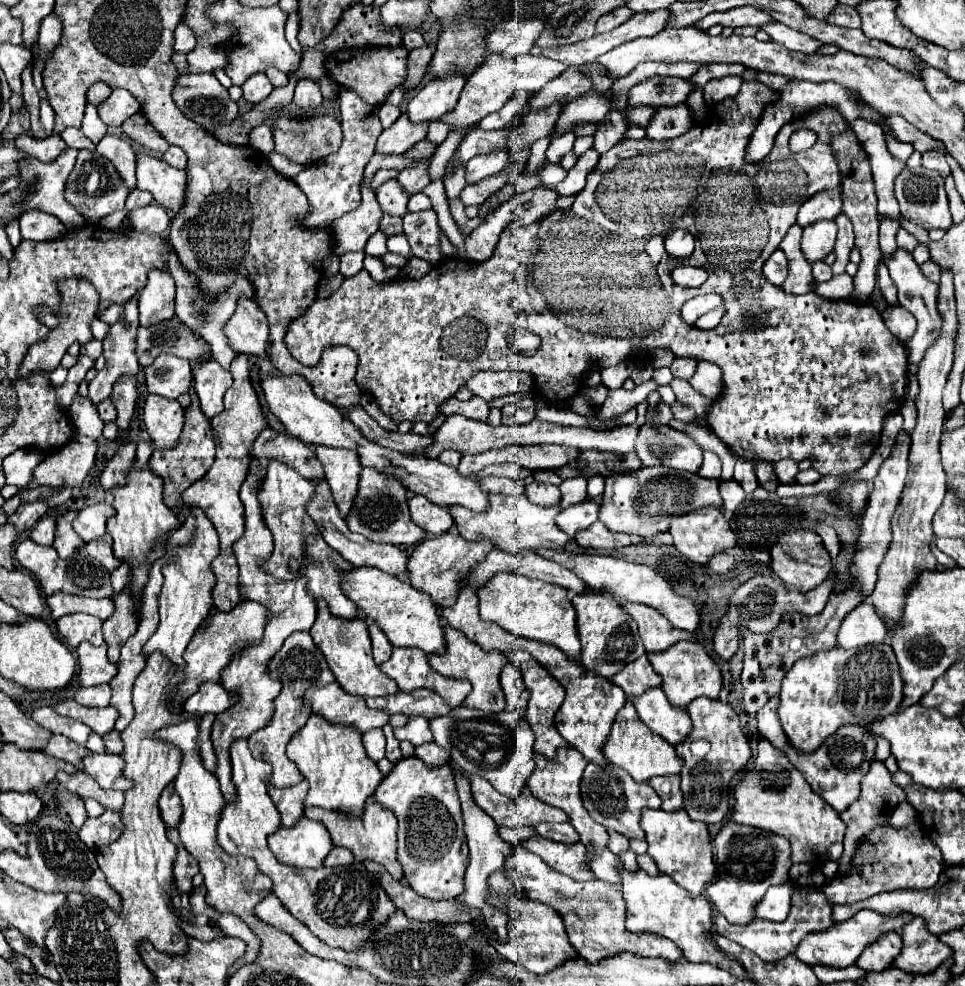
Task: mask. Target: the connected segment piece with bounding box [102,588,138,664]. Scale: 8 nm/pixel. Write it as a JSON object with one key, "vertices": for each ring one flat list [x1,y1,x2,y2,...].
{"vertices":[[126,588,114,598,114,604,116,612,104,622,102,632,108,656,116,664,120,660,120,648,138,628,138,616,134,616,134,600,130,600,130,592,126,592]]}

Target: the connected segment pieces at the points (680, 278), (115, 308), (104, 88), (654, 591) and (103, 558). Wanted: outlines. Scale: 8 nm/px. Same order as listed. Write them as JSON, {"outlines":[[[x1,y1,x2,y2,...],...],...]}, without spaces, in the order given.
{"outlines":[[[678,266,672,272,672,280,680,286,700,288,708,280,708,272,702,268,694,268,694,266]],[[111,305,106,310,100,312,99,318,105,323,112,325,116,323,116,320,118,320,120,312,122,312,122,305]],[[98,82,98,84,94,84,94,86,88,90,88,100,98,106,98,104,102,104,102,100,108,98,108,94,110,94,110,86]],[[542,548,540,554,548,560,556,560,558,564,570,568,578,578,582,578,586,582,586,586,590,590,608,592,616,598,626,598,630,602,640,602,640,604,652,606,662,616,666,616,676,628,682,628,690,634,694,634,696,628,700,626,700,612,698,612,696,604,690,598,678,596,672,590,668,580,664,580,656,570,652,570,644,564,632,564,632,562,612,558,612,556,602,556,602,554,570,554,570,552,564,552,564,550,546,550,546,548]],[[104,534,102,538,96,538,96,540,88,542,88,544,84,544,82,550,84,550,86,554,90,554,92,558,100,560,110,572,120,566,120,560,112,554,112,538,110,538,108,534]]]}

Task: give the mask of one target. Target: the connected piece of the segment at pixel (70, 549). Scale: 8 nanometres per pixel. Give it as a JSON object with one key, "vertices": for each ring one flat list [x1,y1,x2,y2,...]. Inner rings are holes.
{"vertices":[[66,512,56,518,56,534,54,534,52,546,62,558,70,558,84,544,78,536,74,536,74,528,72,528,74,518,76,518,76,512]]}

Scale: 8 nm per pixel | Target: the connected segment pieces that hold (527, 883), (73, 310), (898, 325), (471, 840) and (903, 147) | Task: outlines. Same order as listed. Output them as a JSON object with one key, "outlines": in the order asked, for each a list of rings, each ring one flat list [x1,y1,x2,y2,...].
{"outlines":[[[514,846,514,856,506,860,506,876,512,880,514,888,518,892,524,892,530,900,548,904,558,910,564,920,570,944,584,960,592,964,604,956,612,956,622,950,630,950,640,956,662,956,672,962,682,956,680,948,662,936,650,936,648,932,642,932,642,936,638,936,624,928,626,904,620,896,620,884,606,884,604,880,596,878,590,882,576,882,560,872,554,872,548,864,540,860,540,856,526,852,526,848,522,846]],[[60,280,58,290,62,294,62,308,58,312,58,326,50,330,50,336,44,342,38,342,28,348,28,354,24,356,24,360,20,364,18,376,28,376,30,372,52,372,60,364,62,356,66,354,66,350,72,342,86,344,92,338,88,322,94,320,96,312,98,312,96,288,92,284,86,284,86,280]],[[898,306,898,308,888,308,888,310,884,310,882,318,884,318,886,326,890,328,890,332,894,334,898,340,902,340,902,342,910,340,912,334,916,332,916,319,910,312,902,310,900,306]],[[454,770,454,782,456,782,456,790,458,790,458,796,460,796,460,802,462,802,462,814,464,814,464,830,466,830,466,840,468,840,468,848,470,848,470,864,468,864,468,870,466,870,466,892,462,892,458,896,460,902,464,902,466,906,470,908,480,908,482,914,484,914,484,926,486,930,492,930,502,942,508,938,508,930,506,930,506,914,498,908,494,908,486,898,488,898,488,876,490,872,496,872,496,870,502,870,504,868,504,860,506,856,512,854,512,846,506,844,500,836,498,836,498,826,496,822,482,810,476,806,474,798,472,798,472,792,470,792,470,780,466,776,462,776,462,772]],[[884,126,884,130,886,130,886,144,888,144,888,150,892,152,892,156,898,158,898,160,902,160,902,162,906,162,906,160,910,158,910,154,914,152,914,148,912,148,910,144,906,144,906,142,896,140,896,138,890,134,888,126]]]}

